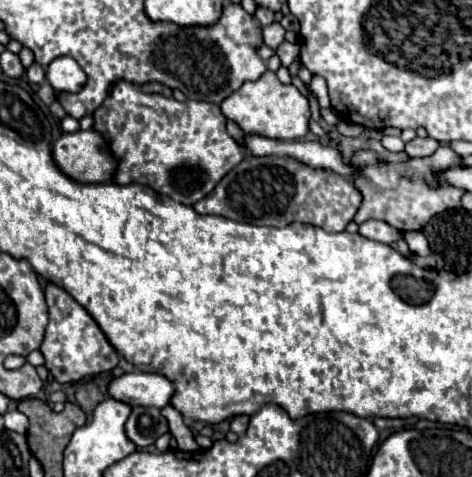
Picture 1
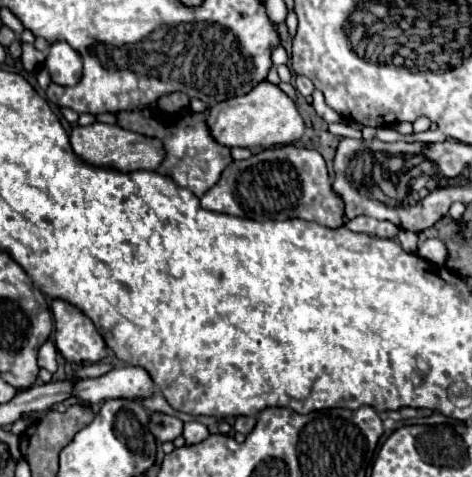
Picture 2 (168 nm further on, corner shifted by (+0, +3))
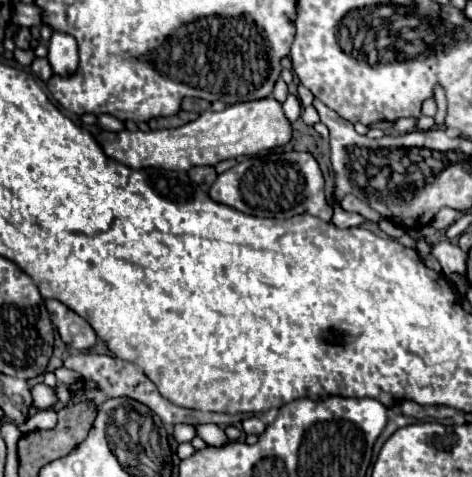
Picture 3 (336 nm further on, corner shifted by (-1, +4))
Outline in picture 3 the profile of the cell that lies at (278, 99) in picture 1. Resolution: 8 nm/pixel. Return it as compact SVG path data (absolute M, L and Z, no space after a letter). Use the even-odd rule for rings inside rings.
M262 98L254 102L240 102L222 112L206 110L194 122L170 130L150 132L100 132L98 142L106 156L126 164L128 168L164 168L164 170L190 170L194 166L216 166L220 160L252 156L260 150L284 146L292 138L292 128L282 112L280 102Z

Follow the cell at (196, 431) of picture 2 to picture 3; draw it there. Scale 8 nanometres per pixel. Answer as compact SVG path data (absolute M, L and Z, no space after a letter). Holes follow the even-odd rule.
M200 424L200 426L196 426L196 430L198 430L198 436L204 438L210 446L220 448L222 444L228 444L228 438L226 438L224 430L216 424Z

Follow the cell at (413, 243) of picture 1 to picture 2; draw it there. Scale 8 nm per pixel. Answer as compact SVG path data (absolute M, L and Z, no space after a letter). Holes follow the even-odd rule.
M427 239L419 245L419 255L435 265L445 265L445 259L447 259L447 249L445 245L439 241L439 239Z

